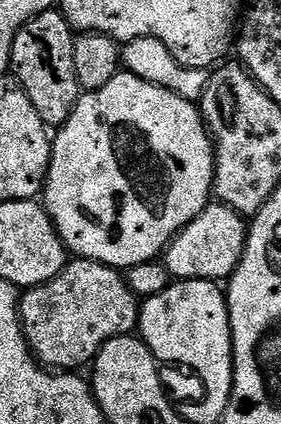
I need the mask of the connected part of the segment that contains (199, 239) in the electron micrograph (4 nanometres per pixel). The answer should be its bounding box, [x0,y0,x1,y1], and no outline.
[163,202,247,281]

